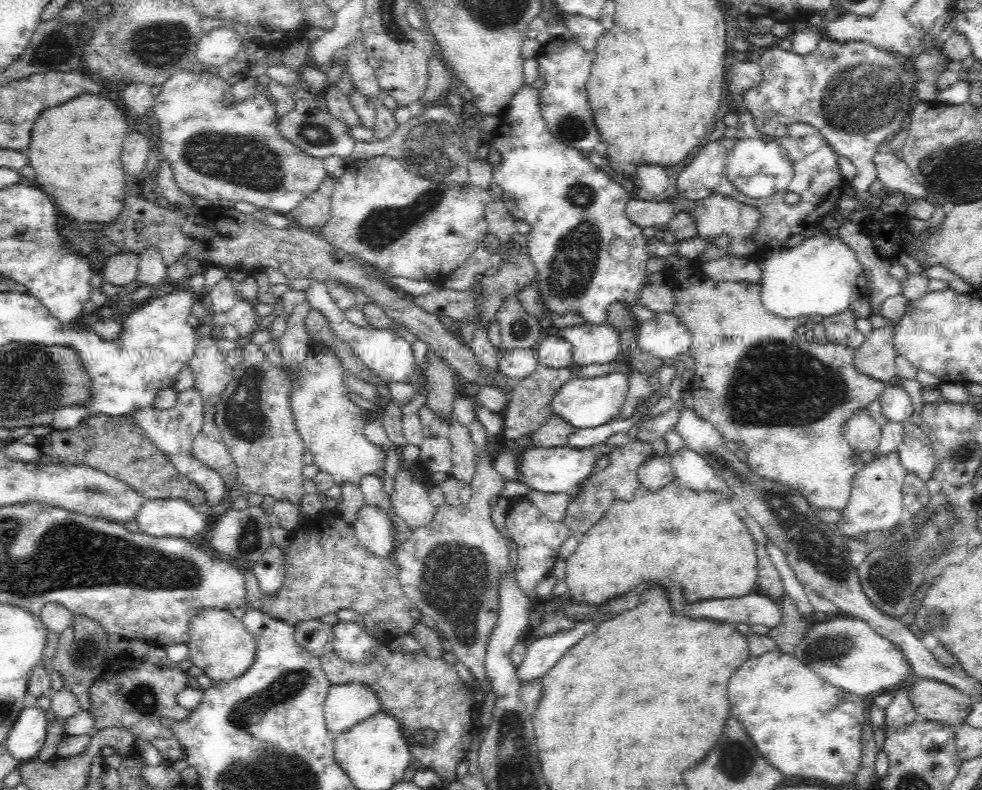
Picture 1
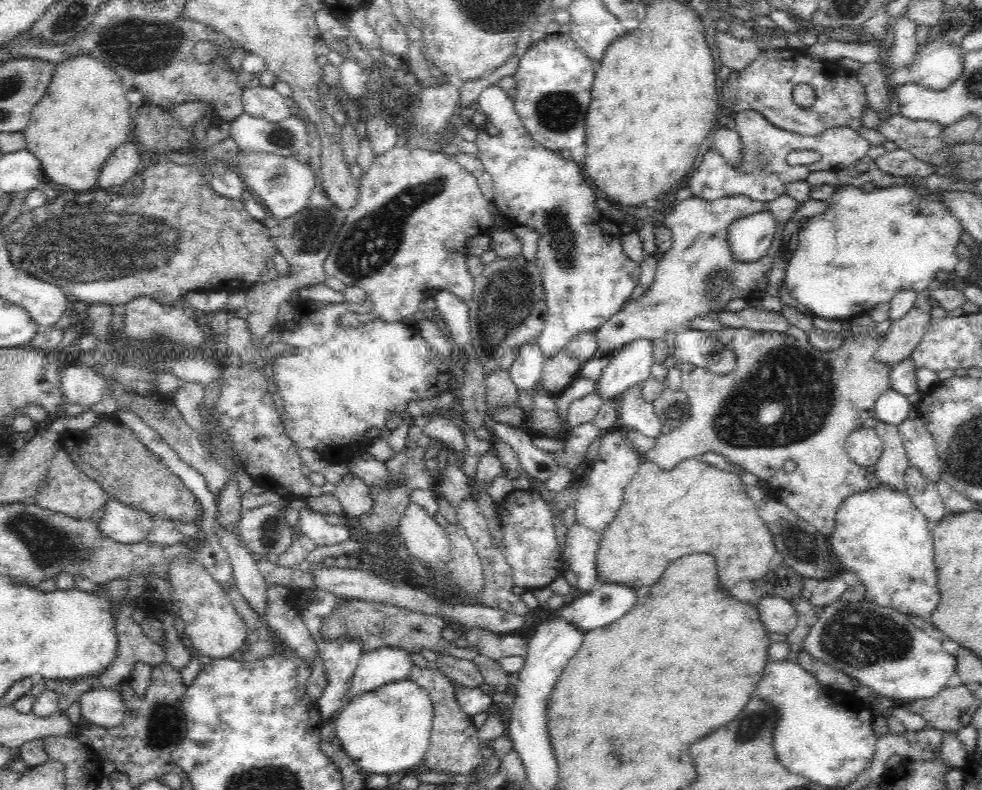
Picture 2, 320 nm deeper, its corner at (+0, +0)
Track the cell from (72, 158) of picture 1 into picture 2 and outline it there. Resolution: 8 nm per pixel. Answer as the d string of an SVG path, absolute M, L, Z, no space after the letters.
M78 55L54 65L52 78L40 102L32 108L28 126L21 130L26 150L37 155L47 181L62 184L65 190L91 190L104 161L119 147L133 140L135 109L130 105L122 79L105 62L92 56Z

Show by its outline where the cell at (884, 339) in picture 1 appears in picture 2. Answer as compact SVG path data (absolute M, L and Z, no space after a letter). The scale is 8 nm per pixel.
M930 290L922 291L912 309L900 320L893 322L881 343L875 358L890 366L902 363L914 352L928 330L937 302L932 300Z

